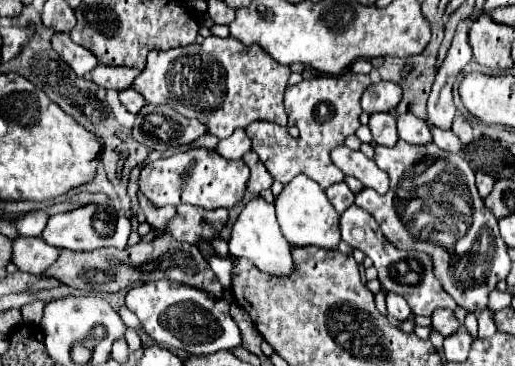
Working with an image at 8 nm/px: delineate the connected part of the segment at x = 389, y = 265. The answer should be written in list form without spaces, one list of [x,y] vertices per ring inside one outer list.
[[[355,204],[349,206],[343,214],[341,214],[341,240],[347,242],[351,248],[359,248],[365,256],[369,256],[373,260],[373,266],[379,272],[379,282],[385,290],[389,292],[397,292],[401,296],[405,296],[409,308],[413,314],[417,316],[431,316],[435,308],[451,308],[455,310],[457,304],[455,300],[443,290],[441,282],[433,276],[433,264],[431,258],[423,252],[407,252],[407,250],[397,250],[393,244],[389,244],[377,222],[361,208],[357,208]]]

